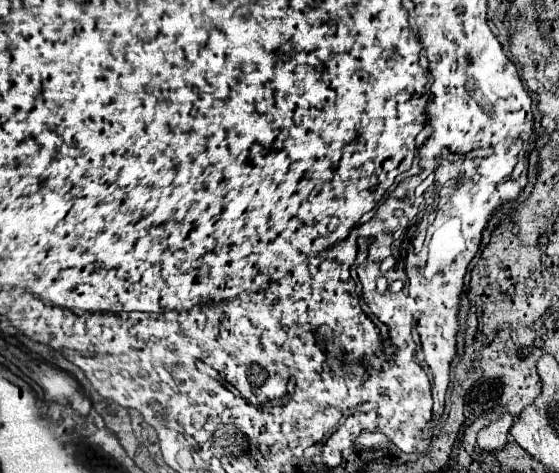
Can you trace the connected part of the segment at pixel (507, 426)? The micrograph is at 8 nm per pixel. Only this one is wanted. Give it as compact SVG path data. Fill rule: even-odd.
M504 413L500 419L484 427L478 435L478 445L484 451L500 451L508 443L508 433L514 425L514 417L510 413Z

